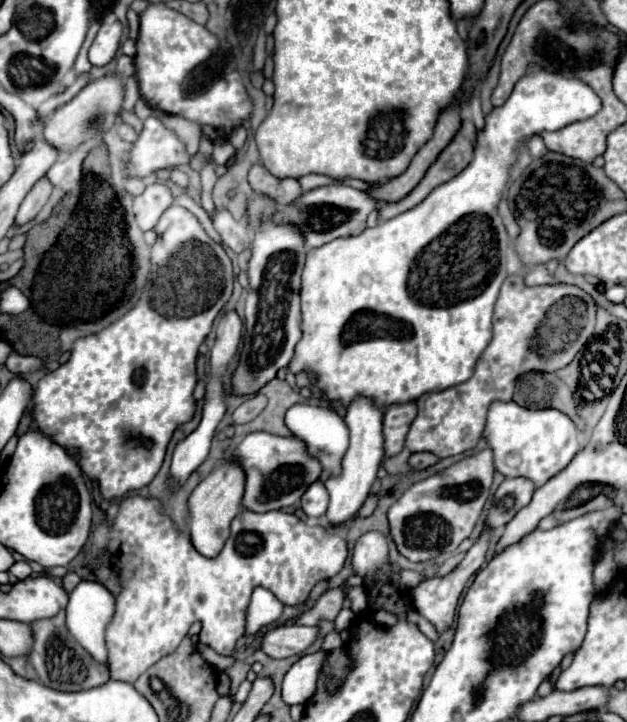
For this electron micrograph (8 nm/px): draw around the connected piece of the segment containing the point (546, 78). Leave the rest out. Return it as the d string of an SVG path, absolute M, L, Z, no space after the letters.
M530 64L526 76L522 76L518 80L518 84L514 86L510 98L500 108L492 108L492 112L486 116L486 124L476 136L474 156L472 156L470 164L458 176L454 176L452 180L448 180L448 182L440 184L438 188L434 188L416 208L406 210L406 212L398 214L392 220L380 222L374 228L366 228L358 236L338 238L338 240L332 240L330 244L324 244L324 246L314 248L314 250L308 252L306 266L304 266L304 272L302 272L302 290L300 290L300 296L302 296L302 340L296 346L296 354L294 354L292 362L288 364L288 368L294 374L300 372L300 370L314 372L318 376L316 386L328 396L328 400L342 400L346 406L356 396L370 396L370 398L376 400L378 406L390 406L390 404L396 404L396 402L418 400L422 394L446 390L446 388L452 388L456 384L466 382L474 372L476 360L480 358L480 354L484 352L484 348L488 346L488 342L492 338L492 310L494 310L494 302L498 298L498 290L500 290L500 286L506 278L506 254L508 254L510 238L506 234L502 218L498 216L498 202L502 200L506 182L510 178L510 170L516 164L518 150L520 150L520 146L528 144L528 140L534 134L540 134L544 130L554 132L554 130L560 130L560 128L572 124L572 122L586 120L586 118L594 116L600 108L602 108L600 96L588 84L582 84L582 80L558 76L556 72L546 72L542 66Z

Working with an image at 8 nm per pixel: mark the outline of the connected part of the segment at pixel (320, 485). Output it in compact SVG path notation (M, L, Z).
M314 482L302 496L302 508L308 516L320 518L326 514L326 506L328 506L328 492L324 482Z

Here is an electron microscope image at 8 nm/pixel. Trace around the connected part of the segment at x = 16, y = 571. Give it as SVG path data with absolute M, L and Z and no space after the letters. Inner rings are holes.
M18 560L18 562L12 564L12 568L8 572L14 574L18 580L22 580L22 578L26 578L26 576L32 574L32 568L30 568L30 564L26 560Z

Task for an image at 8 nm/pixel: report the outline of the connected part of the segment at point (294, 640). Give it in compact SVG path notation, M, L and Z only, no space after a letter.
M278 626L266 632L262 640L262 650L270 658L288 658L294 654L302 654L314 640L318 628L308 626Z

